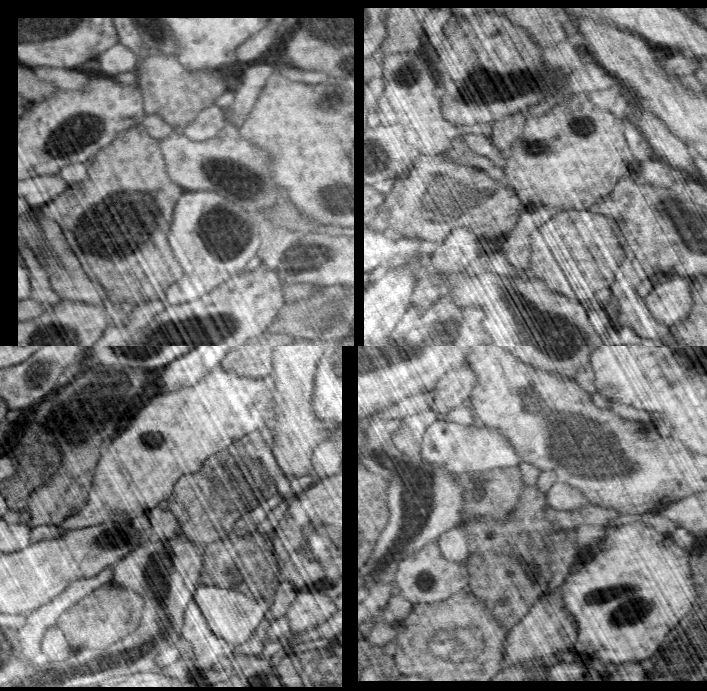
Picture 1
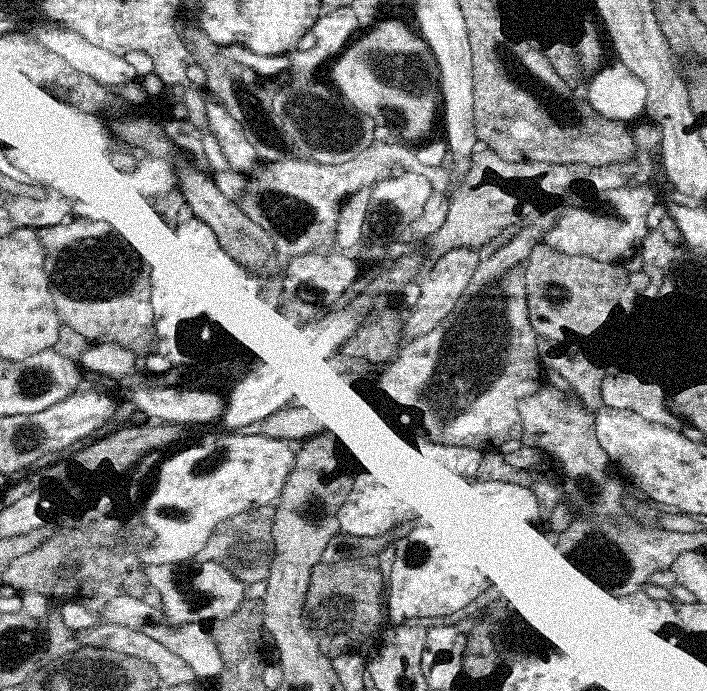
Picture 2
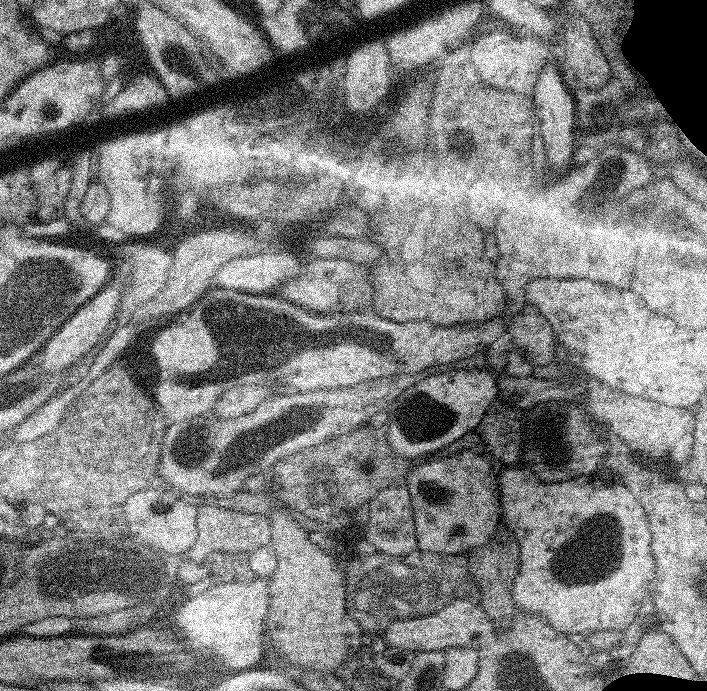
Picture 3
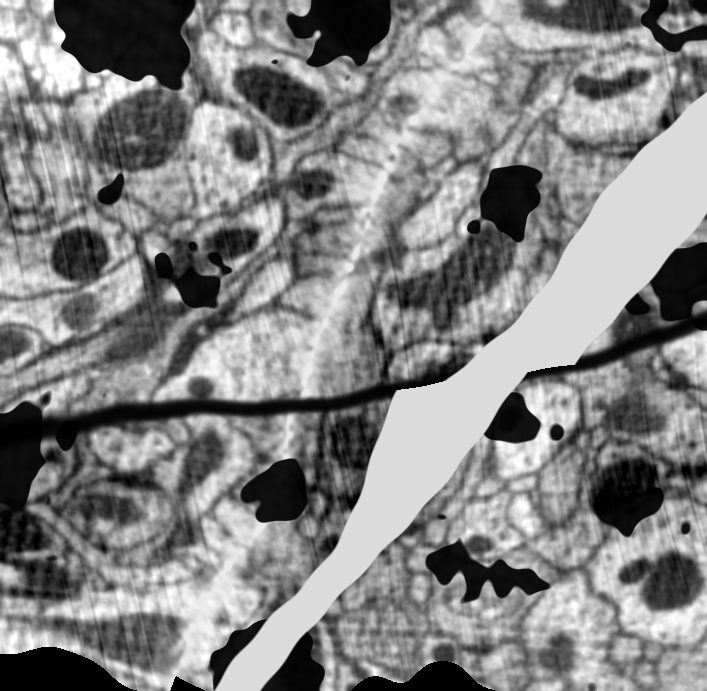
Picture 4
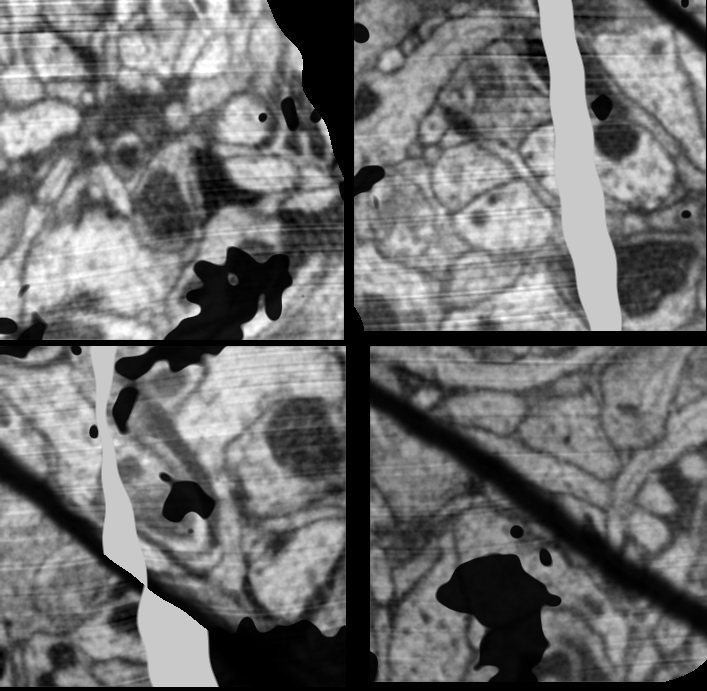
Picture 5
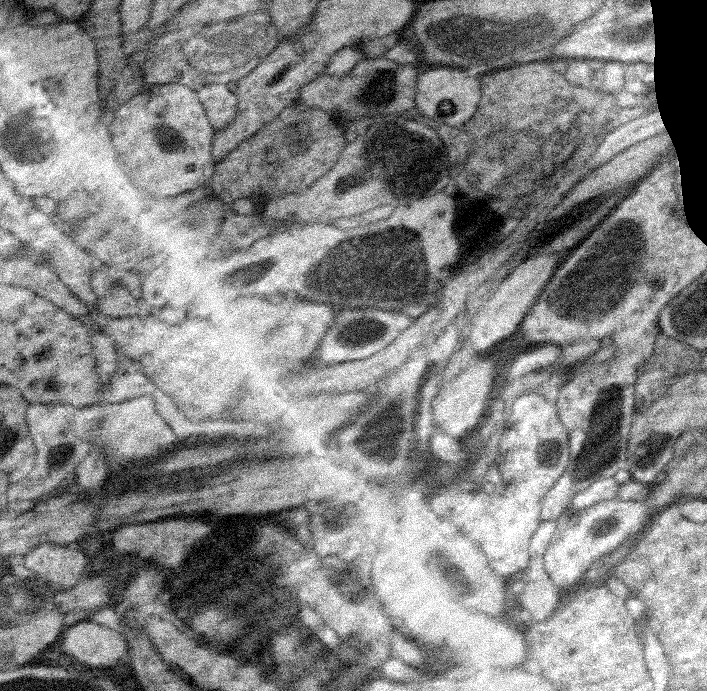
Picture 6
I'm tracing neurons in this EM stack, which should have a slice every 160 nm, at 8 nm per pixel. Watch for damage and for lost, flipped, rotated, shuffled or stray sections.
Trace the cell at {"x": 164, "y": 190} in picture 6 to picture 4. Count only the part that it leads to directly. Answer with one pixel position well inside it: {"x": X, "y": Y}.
{"x": 521, "y": 510}

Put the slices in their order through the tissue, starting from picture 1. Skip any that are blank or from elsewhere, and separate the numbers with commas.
1, 4, 2, 5, 3, 6

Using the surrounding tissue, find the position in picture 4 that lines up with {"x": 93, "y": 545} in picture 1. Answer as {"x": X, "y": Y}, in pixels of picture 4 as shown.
{"x": 114, "y": 432}

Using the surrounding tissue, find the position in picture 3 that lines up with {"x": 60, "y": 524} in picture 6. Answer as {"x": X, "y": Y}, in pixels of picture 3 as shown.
{"x": 584, "y": 139}

